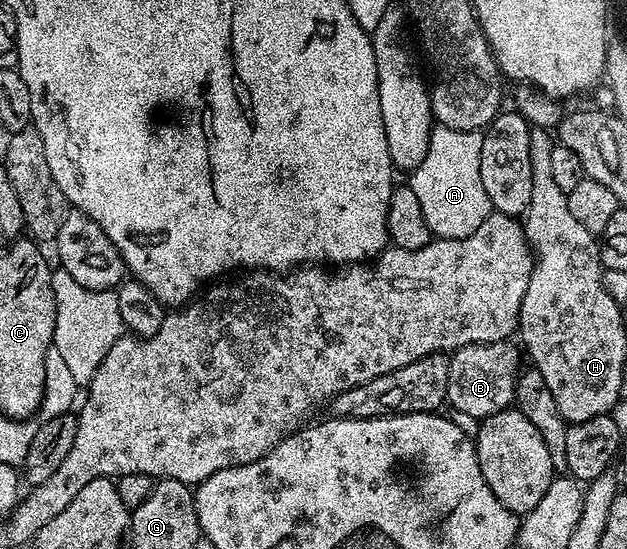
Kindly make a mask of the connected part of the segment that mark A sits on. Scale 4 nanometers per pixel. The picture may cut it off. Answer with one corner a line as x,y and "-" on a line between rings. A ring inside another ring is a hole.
438,125
431,129
429,153
425,161
410,172
409,185
417,193
425,223
436,239
469,237
493,213
485,185
481,185
481,141
483,131
462,131

